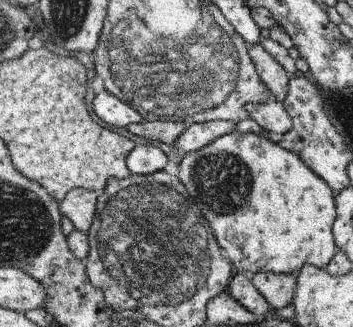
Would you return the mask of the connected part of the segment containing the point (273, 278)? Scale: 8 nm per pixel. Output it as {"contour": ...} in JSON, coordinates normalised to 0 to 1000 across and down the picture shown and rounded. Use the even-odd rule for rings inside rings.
{"contour":[[[731,832],[708,844],[717,875],[762,927],[771,948],[807,942],[827,930],[830,908],[836,908],[836,878],[841,878],[841,835]]]}

